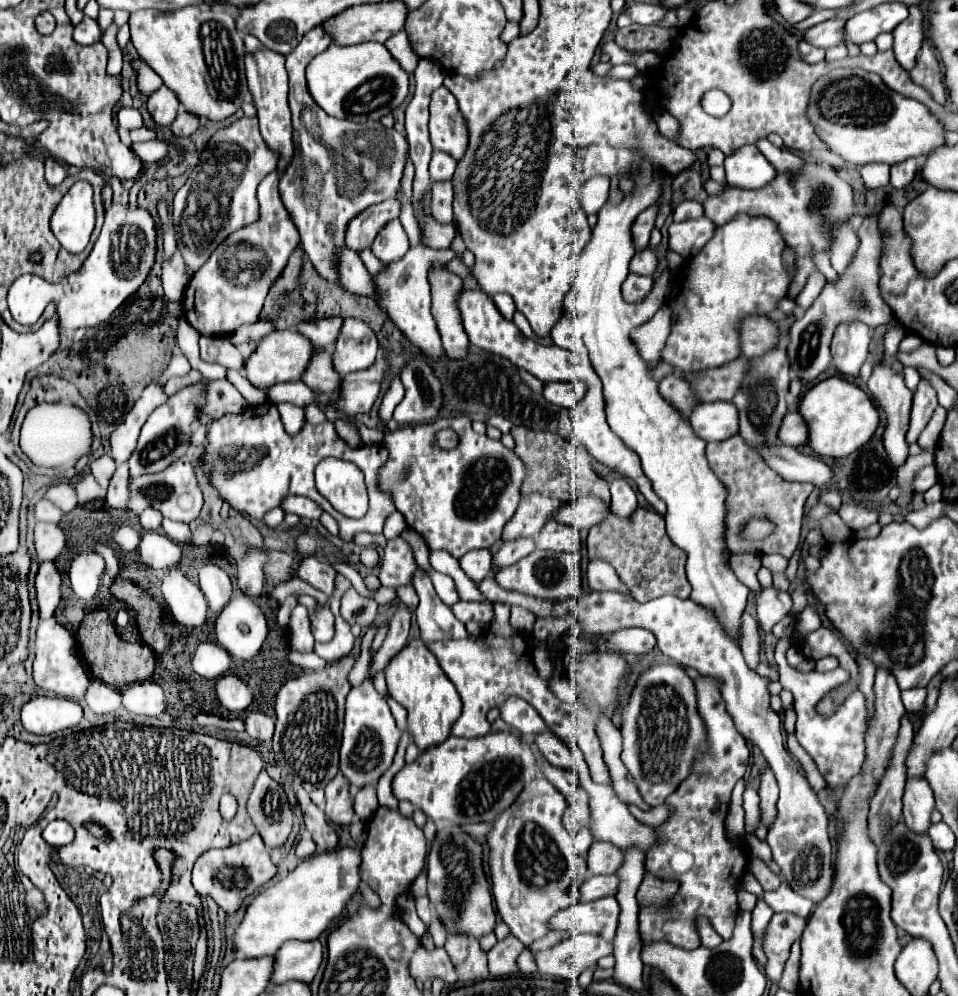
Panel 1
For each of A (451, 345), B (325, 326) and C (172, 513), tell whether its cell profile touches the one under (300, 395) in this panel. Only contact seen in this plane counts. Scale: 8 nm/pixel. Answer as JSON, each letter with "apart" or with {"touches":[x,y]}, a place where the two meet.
{"A":"apart","B":"apart","C":"apart"}

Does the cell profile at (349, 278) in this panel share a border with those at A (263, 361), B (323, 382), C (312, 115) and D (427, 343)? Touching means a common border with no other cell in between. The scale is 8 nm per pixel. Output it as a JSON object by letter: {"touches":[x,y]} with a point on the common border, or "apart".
{"A":"apart","B":"apart","C":{"touches":[337,266]},"D":{"touches":[377,293]}}

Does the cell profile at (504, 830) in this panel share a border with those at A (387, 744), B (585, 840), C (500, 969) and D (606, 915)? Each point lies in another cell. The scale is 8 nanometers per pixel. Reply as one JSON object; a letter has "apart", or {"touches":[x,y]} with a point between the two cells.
{"A":"apart","B":{"touches":[574,846]},"C":{"touches":[518,939]},"D":{"touches":[554,914]}}

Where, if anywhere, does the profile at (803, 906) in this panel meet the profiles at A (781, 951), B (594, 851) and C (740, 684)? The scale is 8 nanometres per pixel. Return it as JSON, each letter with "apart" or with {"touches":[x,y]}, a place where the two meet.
{"A":{"touches":[791,913]},"B":"apart","C":{"touches":[798,893]}}

